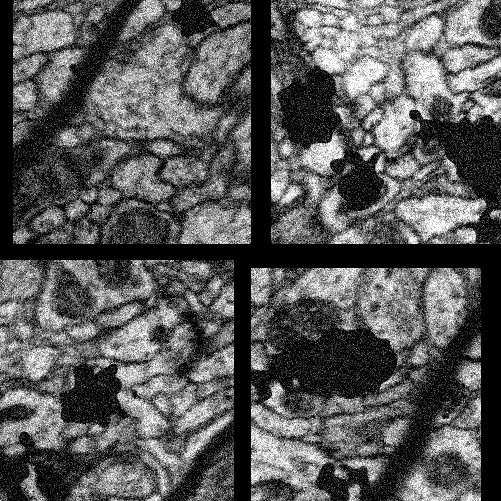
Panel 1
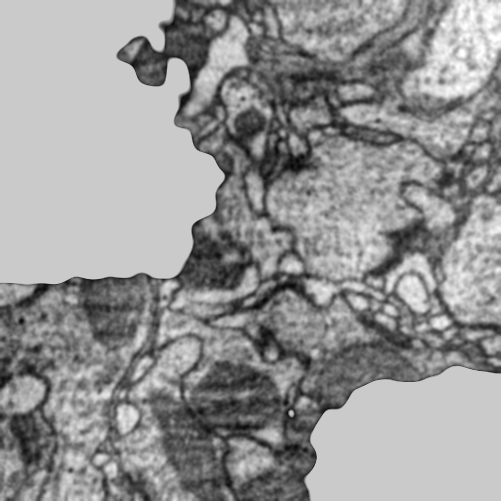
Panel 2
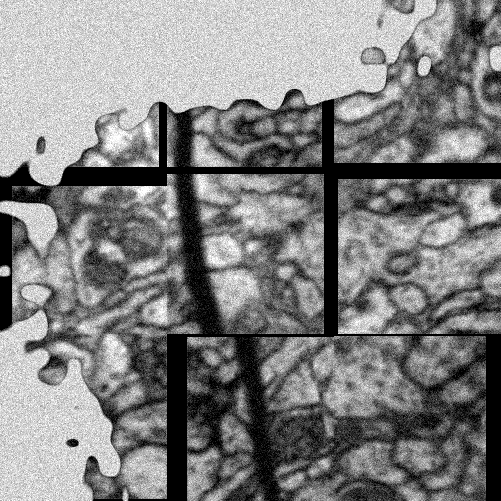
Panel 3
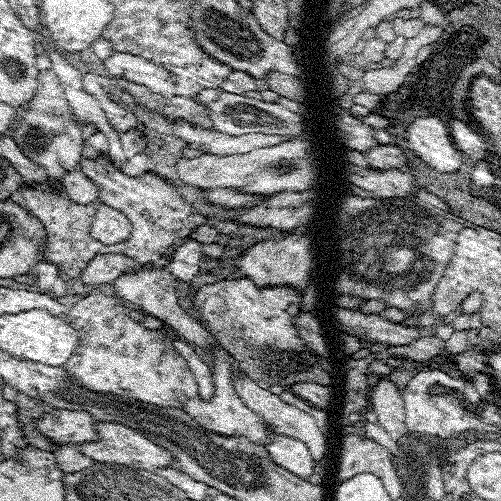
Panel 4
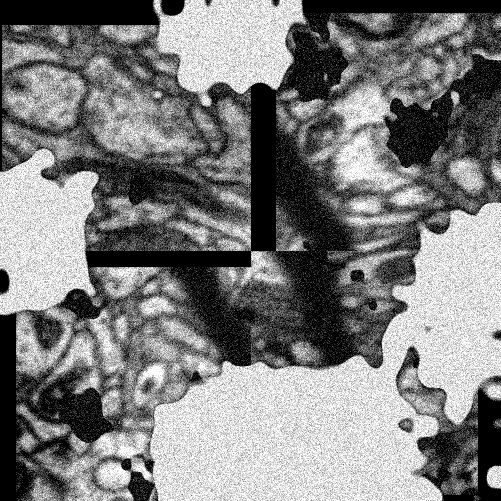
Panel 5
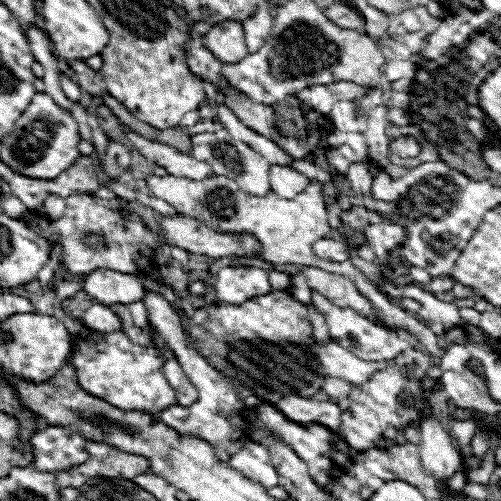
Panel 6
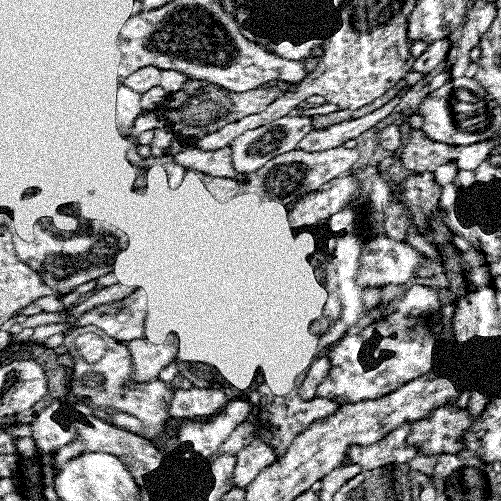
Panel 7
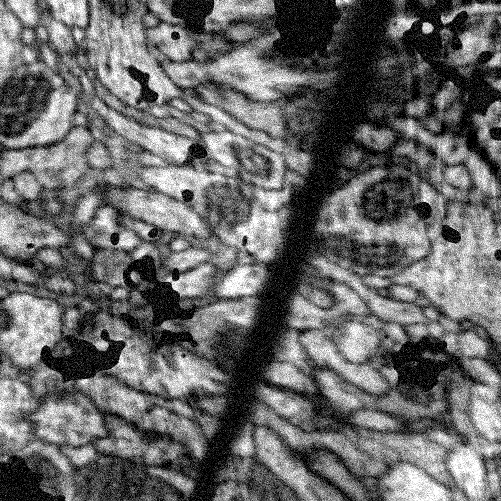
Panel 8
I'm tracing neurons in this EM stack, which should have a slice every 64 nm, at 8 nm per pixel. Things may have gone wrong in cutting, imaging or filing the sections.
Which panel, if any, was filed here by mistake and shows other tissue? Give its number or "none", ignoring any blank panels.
2

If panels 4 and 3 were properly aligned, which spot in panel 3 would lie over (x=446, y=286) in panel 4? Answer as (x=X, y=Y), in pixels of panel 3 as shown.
(x=64, y=283)

